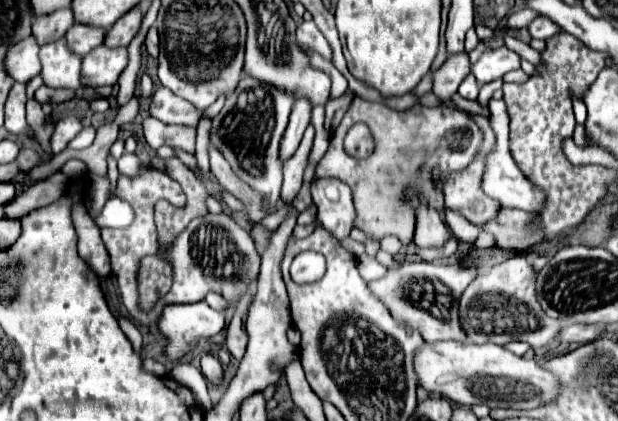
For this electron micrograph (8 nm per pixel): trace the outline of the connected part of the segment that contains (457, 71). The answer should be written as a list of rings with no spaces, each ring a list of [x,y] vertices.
[[[466,52],[454,54],[450,56],[442,68],[432,72],[432,90],[436,96],[440,96],[448,106],[452,106],[450,102],[450,92],[454,92],[456,82],[462,82],[464,76],[470,72],[470,64],[468,64],[468,56]]]

